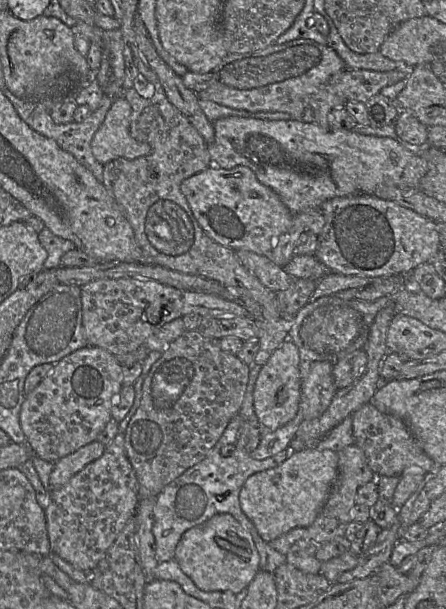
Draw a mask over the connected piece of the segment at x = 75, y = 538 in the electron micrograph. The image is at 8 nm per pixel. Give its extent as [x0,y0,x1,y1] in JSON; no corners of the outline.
[45,433,139,574]

